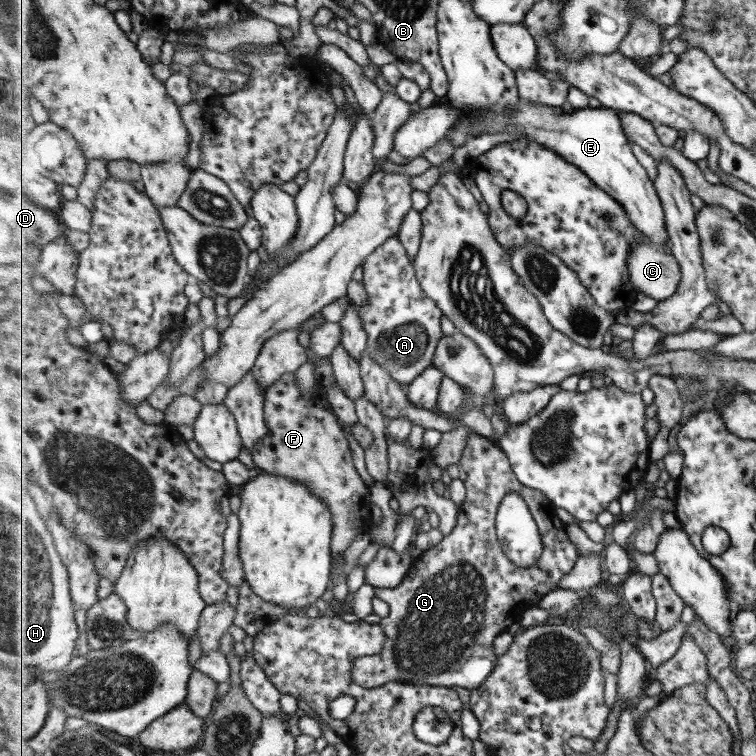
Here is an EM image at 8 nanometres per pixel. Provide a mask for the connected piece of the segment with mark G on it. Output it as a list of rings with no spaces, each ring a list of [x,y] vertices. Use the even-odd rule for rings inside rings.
[[[471,431],[469,436],[467,436],[467,447],[463,452],[461,461],[457,465],[459,476],[467,488],[467,498],[463,504],[458,506],[458,515],[457,521],[453,530],[448,534],[447,537],[444,537],[437,545],[427,549],[423,554],[419,555],[419,559],[414,561],[414,564],[411,566],[411,570],[407,573],[406,578],[401,585],[397,588],[377,588],[377,598],[381,598],[385,602],[389,603],[391,614],[389,616],[382,618],[381,624],[385,634],[387,634],[387,641],[383,645],[383,651],[375,655],[362,656],[354,663],[354,680],[356,684],[359,684],[362,688],[375,689],[380,686],[385,686],[389,682],[402,682],[413,685],[420,686],[439,686],[439,687],[448,687],[455,689],[463,688],[471,691],[473,689],[480,688],[486,681],[487,678],[490,678],[490,674],[494,672],[495,666],[497,665],[498,659],[500,658],[493,648],[493,642],[495,638],[501,634],[501,632],[507,631],[507,628],[511,624],[518,622],[519,615],[523,610],[529,610],[533,606],[539,604],[539,600],[542,600],[546,594],[549,594],[554,589],[557,589],[559,582],[573,570],[573,566],[577,565],[579,560],[579,548],[569,540],[569,534],[567,534],[567,523],[563,522],[557,512],[555,512],[555,504],[551,504],[548,496],[545,496],[545,493],[538,491],[537,489],[529,488],[525,486],[521,480],[517,480],[515,474],[513,474],[513,466],[509,464],[509,458],[507,454],[501,450],[492,437],[487,435],[479,434],[478,432]],[[509,492],[515,492],[520,494],[525,502],[528,505],[528,508],[536,521],[538,526],[538,532],[542,537],[542,542],[544,543],[543,555],[541,559],[537,561],[537,566],[533,567],[522,567],[517,565],[511,557],[507,557],[507,553],[501,548],[501,542],[497,541],[497,530],[495,530],[495,516],[497,516],[497,508],[503,503],[503,496]]]

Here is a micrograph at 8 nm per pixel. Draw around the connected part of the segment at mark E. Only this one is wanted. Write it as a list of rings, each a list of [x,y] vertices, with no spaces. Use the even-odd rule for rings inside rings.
[[[519,99],[517,113],[501,113],[491,109],[487,117],[475,117],[473,113],[473,122],[475,126],[485,128],[483,134],[505,134],[519,130],[520,138],[539,142],[547,150],[562,155],[567,162],[578,166],[597,186],[623,204],[631,221],[642,230],[649,243],[665,252],[665,241],[670,242],[670,237],[660,197],[654,182],[649,181],[647,170],[637,162],[631,150],[630,139],[627,138],[617,110],[599,106],[574,109],[567,113],[561,108]]]

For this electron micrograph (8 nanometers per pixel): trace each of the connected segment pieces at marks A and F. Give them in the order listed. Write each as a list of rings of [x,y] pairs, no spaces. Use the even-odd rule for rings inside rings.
[[[392,237],[385,245],[381,246],[363,262],[362,284],[368,294],[368,306],[360,307],[360,316],[363,320],[368,336],[368,349],[371,357],[391,373],[393,379],[401,384],[411,384],[429,365],[434,364],[434,356],[441,338],[441,320],[443,310],[435,300],[429,298],[420,285],[416,275],[414,262],[409,259],[407,250],[403,247],[398,237]]]
[[[295,372],[285,373],[269,386],[264,406],[269,432],[259,439],[252,460],[262,471],[307,483],[329,505],[334,522],[331,552],[335,558],[344,555],[357,534],[371,531],[374,522],[367,507],[374,500],[355,468],[348,436],[324,394],[323,384],[315,383],[315,387],[314,393],[305,393]]]

